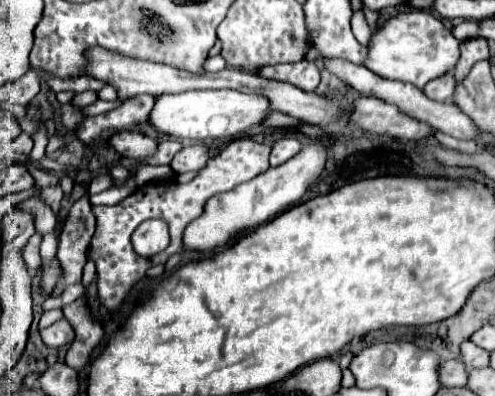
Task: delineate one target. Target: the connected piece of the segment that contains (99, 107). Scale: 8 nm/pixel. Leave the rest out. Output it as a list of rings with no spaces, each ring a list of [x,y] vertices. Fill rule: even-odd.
[[[118,98],[116,101],[108,102],[108,101],[102,101],[97,100],[95,103],[84,107],[82,109],[82,113],[86,117],[99,115],[102,113],[106,113],[110,111],[110,109],[114,109],[114,107],[118,107],[120,103],[122,103],[123,99]]]

